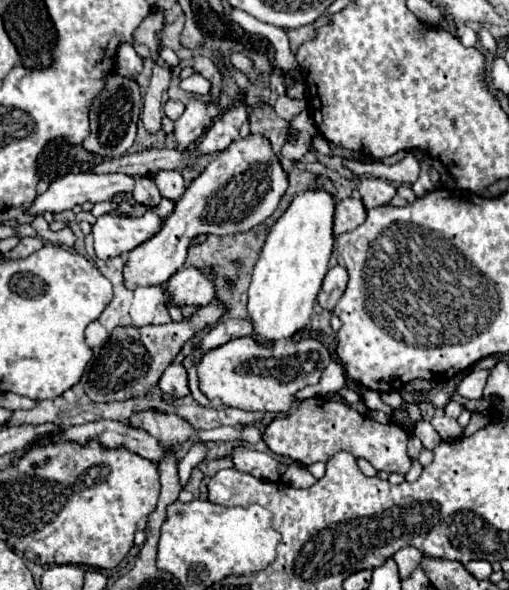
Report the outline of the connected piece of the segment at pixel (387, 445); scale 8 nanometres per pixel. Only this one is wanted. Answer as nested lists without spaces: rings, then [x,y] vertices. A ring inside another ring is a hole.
[[[308,398],[284,416],[276,416],[264,430],[264,442],[268,448],[284,458],[302,462],[306,466],[314,462],[328,462],[336,452],[348,450],[356,458],[366,458],[378,472],[406,474],[412,458],[406,452],[408,434],[398,424],[380,424],[370,416],[358,414],[344,402]]]

